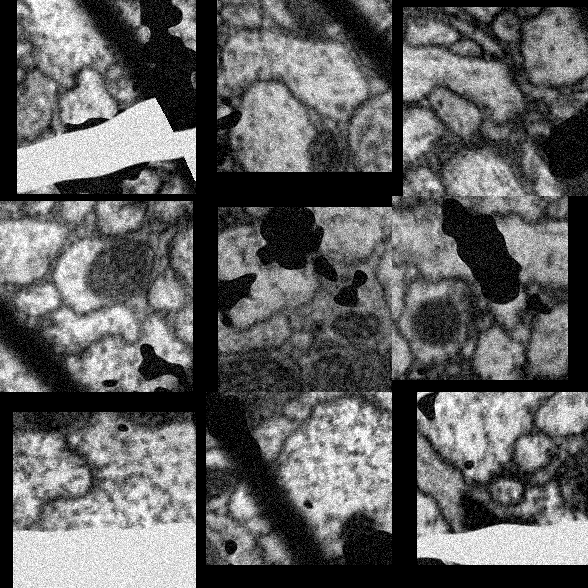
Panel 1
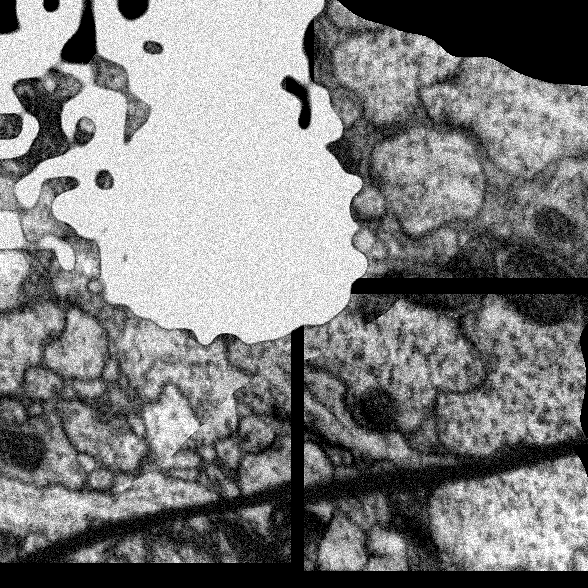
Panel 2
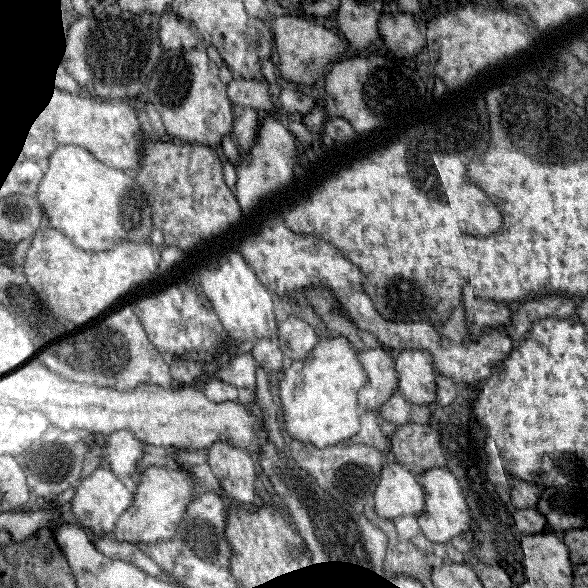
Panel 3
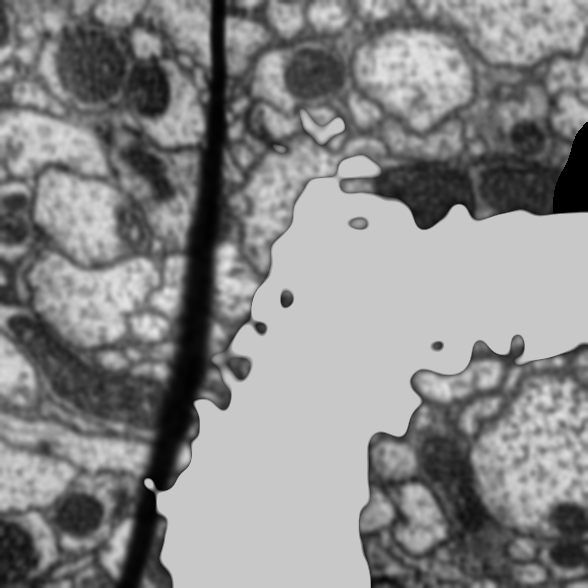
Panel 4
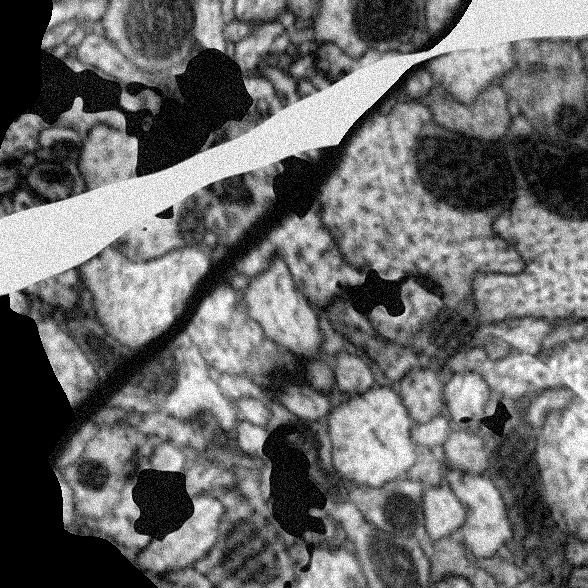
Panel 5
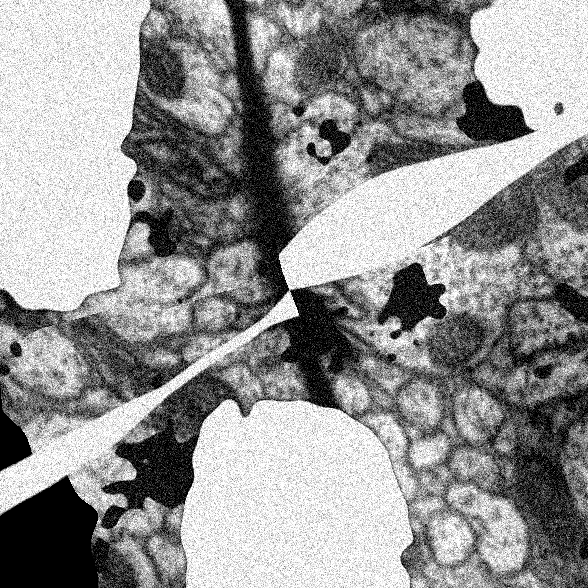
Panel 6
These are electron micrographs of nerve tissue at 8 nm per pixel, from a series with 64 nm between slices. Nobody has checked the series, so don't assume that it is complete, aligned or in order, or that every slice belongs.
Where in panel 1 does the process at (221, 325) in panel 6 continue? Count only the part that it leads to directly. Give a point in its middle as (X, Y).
(534, 452)

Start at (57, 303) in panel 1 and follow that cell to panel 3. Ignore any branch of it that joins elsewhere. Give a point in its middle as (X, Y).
(292, 102)

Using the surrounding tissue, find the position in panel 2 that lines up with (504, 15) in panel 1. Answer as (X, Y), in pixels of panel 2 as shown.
(229, 447)

